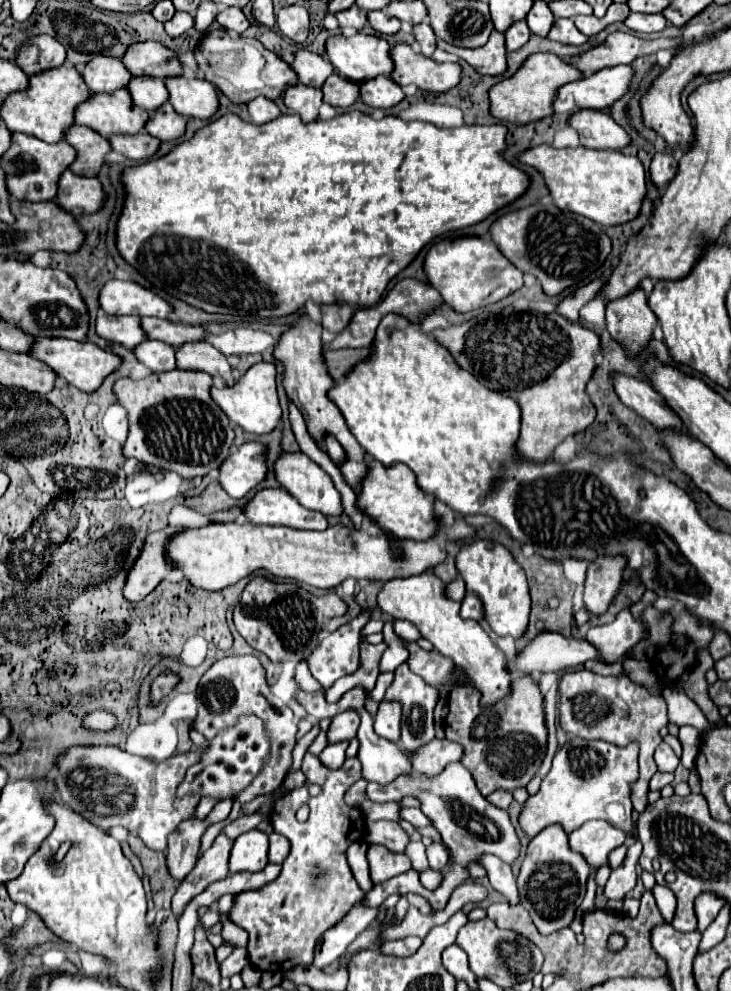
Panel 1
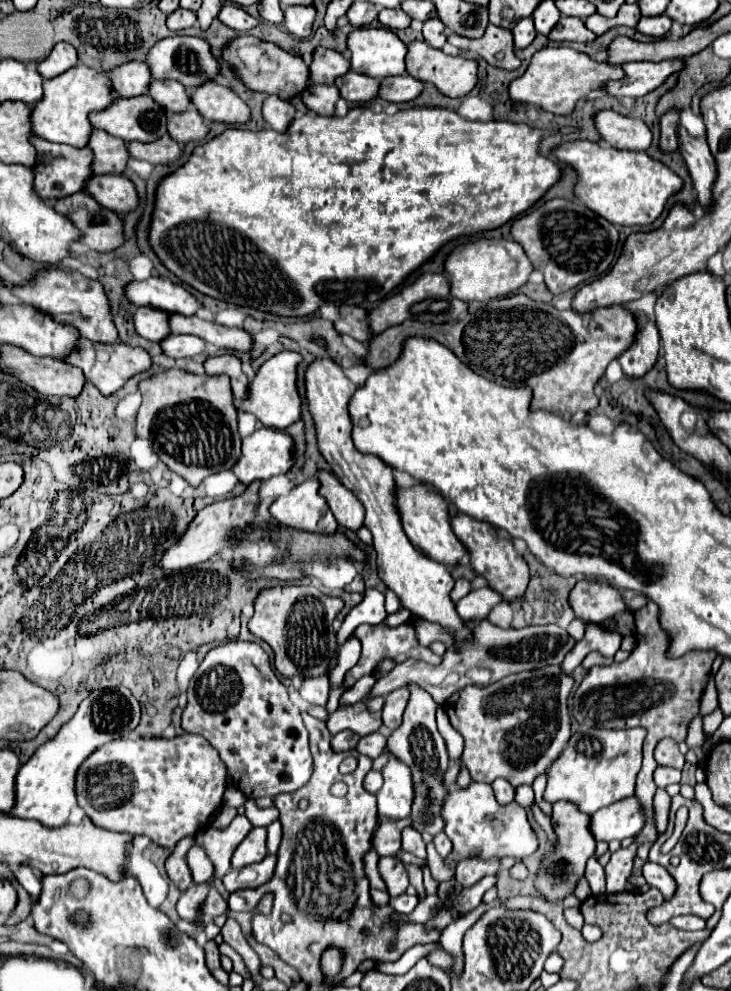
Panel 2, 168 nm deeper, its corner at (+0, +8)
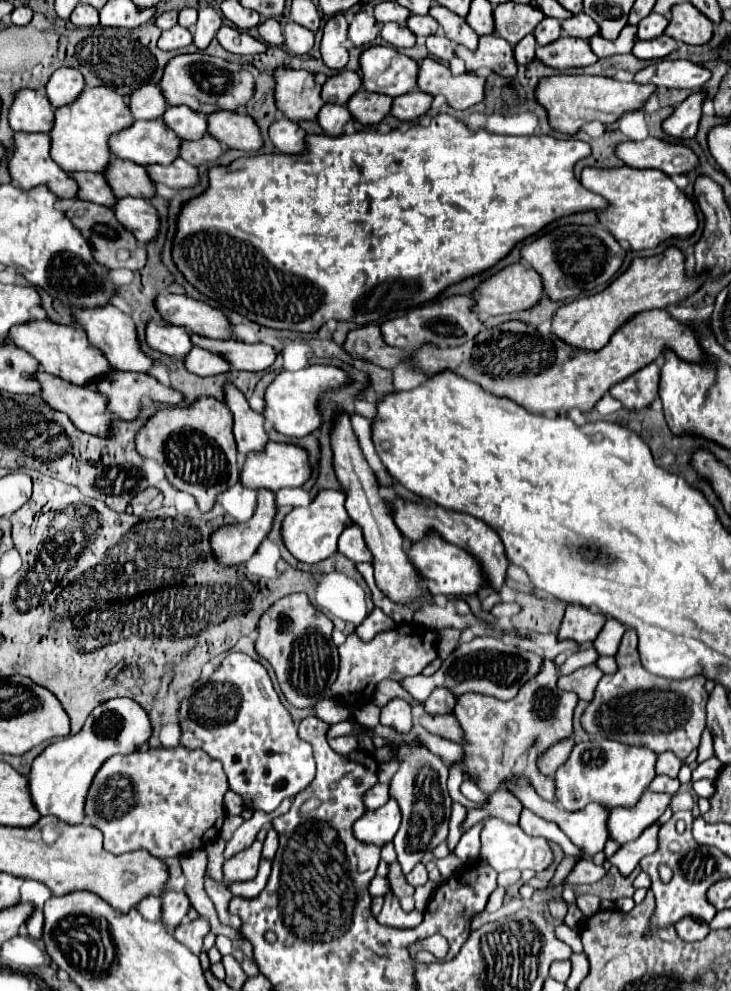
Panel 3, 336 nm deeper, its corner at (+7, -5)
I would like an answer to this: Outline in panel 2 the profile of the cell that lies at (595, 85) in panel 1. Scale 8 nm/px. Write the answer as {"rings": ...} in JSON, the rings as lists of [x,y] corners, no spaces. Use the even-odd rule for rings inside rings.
{"rings":[[[636,61],[636,63],[624,63],[624,81],[608,81],[604,85],[604,91],[614,97],[642,97],[648,91],[656,89],[664,83],[664,79],[670,73],[676,73],[682,69],[682,61]]]}

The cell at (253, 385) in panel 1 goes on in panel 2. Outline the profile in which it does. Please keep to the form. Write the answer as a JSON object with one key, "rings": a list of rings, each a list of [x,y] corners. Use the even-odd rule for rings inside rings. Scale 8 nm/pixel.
{"rings":[[[280,351],[272,355],[262,367],[256,371],[254,379],[248,385],[248,401],[240,401],[240,409],[256,415],[266,427],[284,429],[300,419],[300,397],[296,393],[296,367],[300,363],[300,355],[294,351]]]}

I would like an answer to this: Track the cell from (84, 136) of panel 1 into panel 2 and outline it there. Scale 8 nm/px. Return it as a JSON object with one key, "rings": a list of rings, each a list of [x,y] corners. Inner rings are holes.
{"rings":[[[94,129],[88,145],[94,151],[92,171],[96,175],[122,173],[122,169],[124,169],[124,165],[126,165],[126,161],[130,157],[128,151],[126,151],[124,141],[112,137],[110,133],[104,133],[102,129]]]}

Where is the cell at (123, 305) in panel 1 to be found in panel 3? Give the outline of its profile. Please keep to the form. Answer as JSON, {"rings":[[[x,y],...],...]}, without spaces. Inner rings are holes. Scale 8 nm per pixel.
{"rings":[[[167,292],[157,296],[157,310],[161,318],[167,320],[169,324],[185,326],[197,336],[205,336],[213,340],[235,338],[229,318],[219,308],[213,308],[201,300]]]}

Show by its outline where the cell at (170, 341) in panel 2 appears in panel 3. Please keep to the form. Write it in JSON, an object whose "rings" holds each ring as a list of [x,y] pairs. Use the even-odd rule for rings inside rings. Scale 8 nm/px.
{"rings":[[[195,346],[185,356],[185,366],[189,372],[193,372],[197,376],[215,376],[215,374],[223,374],[223,372],[231,370],[229,362],[225,362],[223,356],[213,354],[209,350],[203,350],[199,346]]]}

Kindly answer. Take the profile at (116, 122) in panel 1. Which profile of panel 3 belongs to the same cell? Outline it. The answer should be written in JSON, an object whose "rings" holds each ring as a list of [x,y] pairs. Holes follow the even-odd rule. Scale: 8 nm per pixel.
{"rings":[[[135,120],[129,130],[113,134],[109,148],[115,156],[141,166],[169,166],[175,158],[179,158],[181,142],[183,140],[177,138],[163,120]]]}

